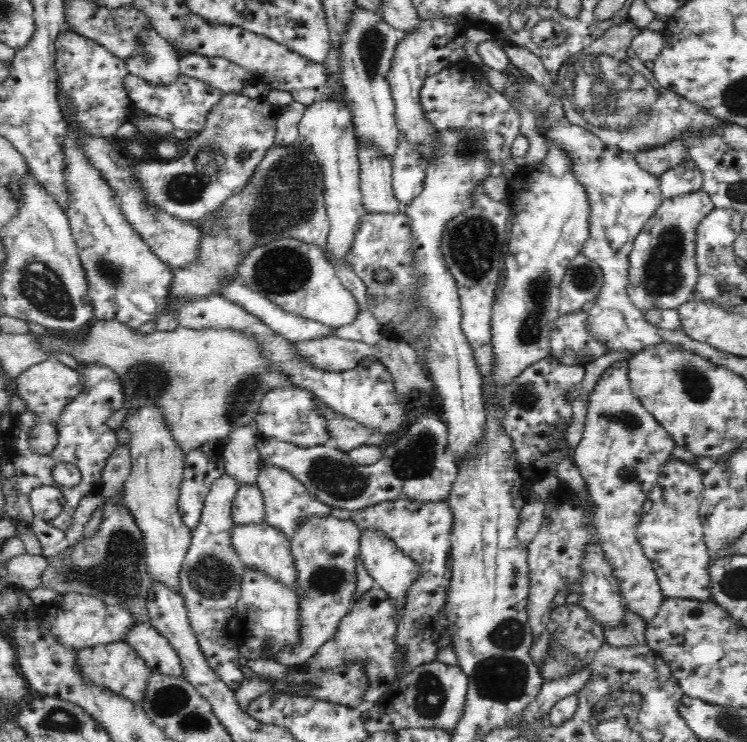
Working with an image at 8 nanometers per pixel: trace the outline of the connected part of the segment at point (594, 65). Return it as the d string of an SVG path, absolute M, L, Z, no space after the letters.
M630 20L610 28L602 39L596 40L589 48L584 48L578 55L573 55L560 66L557 84L554 85L555 96L562 102L562 110L567 120L593 132L604 144L618 146L624 152L641 151L642 149L664 144L670 139L681 140L709 135L718 125L727 120L714 118L707 114L705 108L676 95L663 88L653 75L650 64L638 59L630 51L632 40L641 32Z

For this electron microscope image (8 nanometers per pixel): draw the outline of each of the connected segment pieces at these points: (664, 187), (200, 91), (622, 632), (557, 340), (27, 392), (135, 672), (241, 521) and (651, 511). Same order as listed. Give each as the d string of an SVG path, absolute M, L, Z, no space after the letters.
M688 158L682 164L668 168L659 177L659 187L664 198L674 198L702 189L703 175L695 164Z
M130 75L125 79L125 88L129 93L134 109L143 110L147 114L160 116L170 120L178 130L198 132L206 124L207 112L216 104L224 93L206 85L204 81L181 76L167 86L152 85L144 79Z
M628 611L621 625L616 628L605 628L605 643L610 647L638 647L647 645L645 631L647 623L644 619L632 611Z
M581 310L559 317L550 332L550 355L562 364L584 367L610 352L603 342L588 334L586 320L588 314Z
M55 358L30 366L15 380L15 393L24 399L28 410L36 415L36 425L30 432L30 447L38 453L49 453L58 444L58 427L60 413L71 400L83 389L80 370L70 368Z
M124 641L78 649L76 667L78 667L80 675L84 677L84 681L108 688L110 691L140 704L145 696L148 678L152 672L146 661L138 655L138 651Z
M244 484L238 489L238 493L234 497L232 508L234 525L245 526L265 522L265 506L262 490L259 486L257 484L254 486Z
M672 457L661 466L658 480L642 506L636 539L652 563L665 597L698 601L711 598L708 573L711 557L703 540L703 525L699 516L704 488L703 473L693 464Z

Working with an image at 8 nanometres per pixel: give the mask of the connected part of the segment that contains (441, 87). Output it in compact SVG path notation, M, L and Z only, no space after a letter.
M468 59L450 63L440 71L433 76L425 78L419 93L420 106L424 109L426 119L430 121L430 125L436 130L460 130L460 128L462 130L472 130L472 128L481 130L481 134L483 134L481 138L485 140L488 159L494 163L492 170L500 172L502 170L501 167L506 164L506 160L511 156L514 139L519 135L520 115L518 110L510 100L492 88L482 69Z

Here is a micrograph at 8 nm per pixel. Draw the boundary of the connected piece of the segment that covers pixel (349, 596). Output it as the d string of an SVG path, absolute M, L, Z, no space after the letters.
M326 515L326 518L312 516L308 520L302 520L302 524L296 528L294 540L291 540L291 554L298 572L298 578L296 578L298 589L296 589L296 592L298 594L298 609L300 609L298 623L301 642L296 646L284 648L276 656L277 662L287 666L304 665L322 645L334 638L340 621L352 608L353 594L357 589L356 560L360 557L360 543L361 531L351 519L338 520L331 515Z

